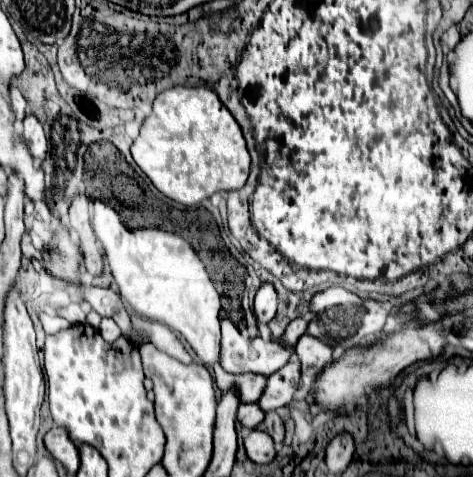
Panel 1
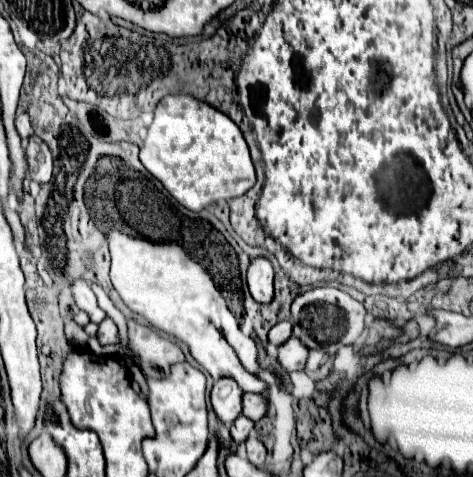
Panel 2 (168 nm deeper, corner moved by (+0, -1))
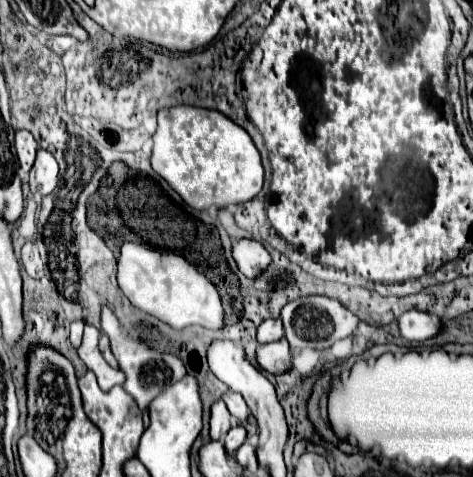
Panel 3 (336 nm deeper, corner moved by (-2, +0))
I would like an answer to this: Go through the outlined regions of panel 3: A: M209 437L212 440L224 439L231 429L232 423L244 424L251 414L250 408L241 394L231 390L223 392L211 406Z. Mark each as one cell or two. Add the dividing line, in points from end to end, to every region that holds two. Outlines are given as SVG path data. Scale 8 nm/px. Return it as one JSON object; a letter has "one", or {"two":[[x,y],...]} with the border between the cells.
{"A":{"two":[[222,398],[227,410],[232,421]]}}

